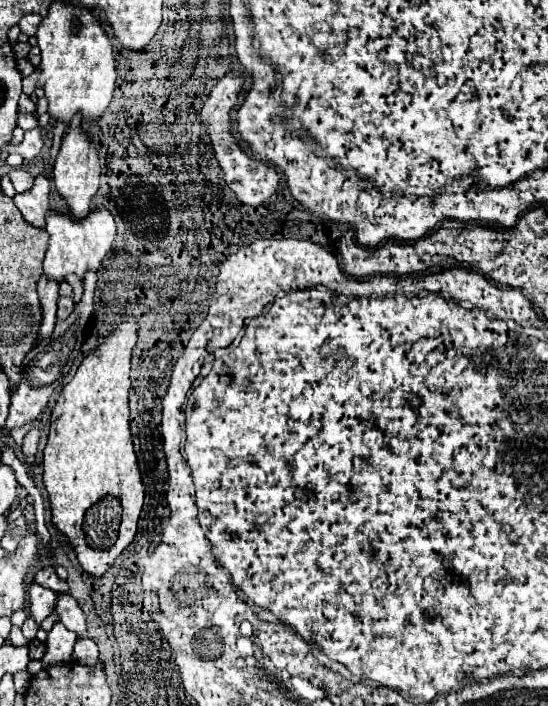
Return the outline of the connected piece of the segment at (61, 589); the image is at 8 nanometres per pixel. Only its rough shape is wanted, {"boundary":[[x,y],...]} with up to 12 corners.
{"boundary":[[41,567],[35,573],[35,583],[67,593],[67,583],[55,575],[53,567]]}

